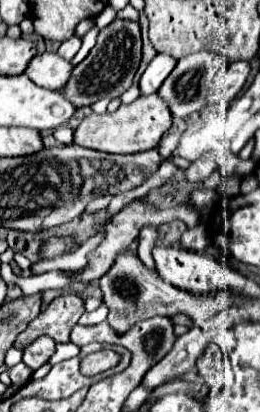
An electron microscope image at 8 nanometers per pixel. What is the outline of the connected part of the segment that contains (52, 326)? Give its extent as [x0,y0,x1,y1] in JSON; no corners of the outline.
[16,294,84,348]

